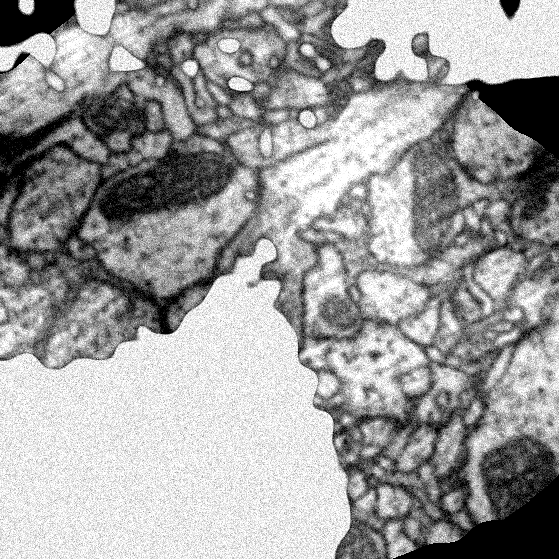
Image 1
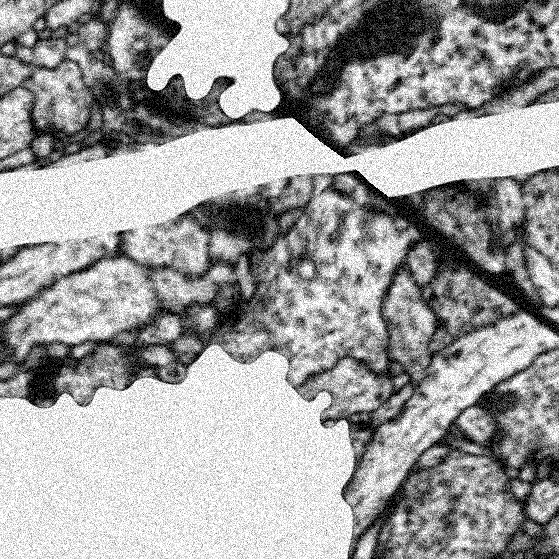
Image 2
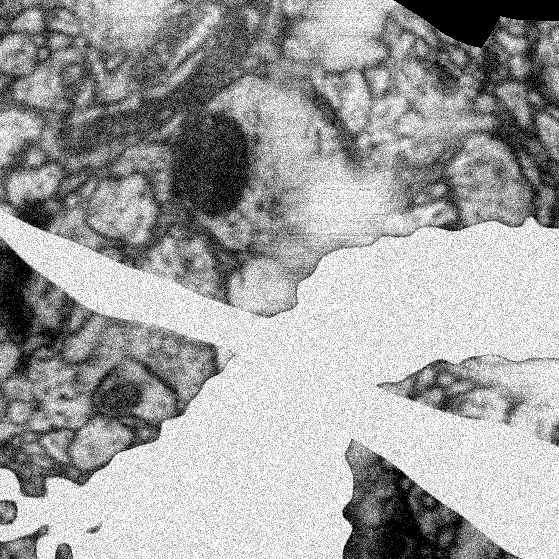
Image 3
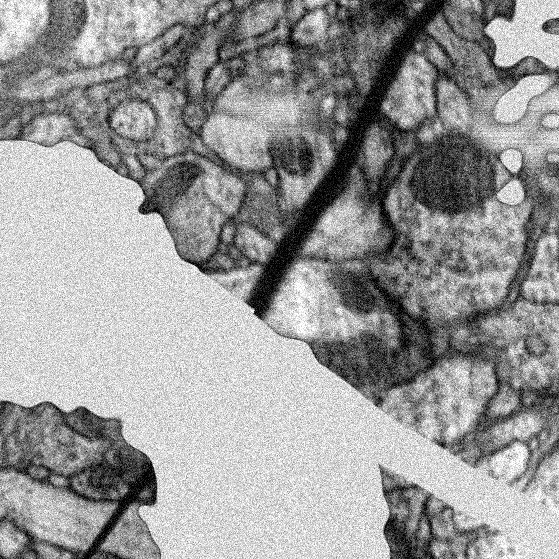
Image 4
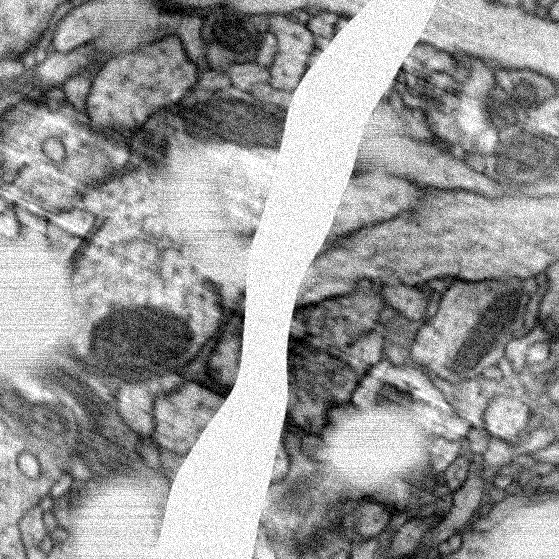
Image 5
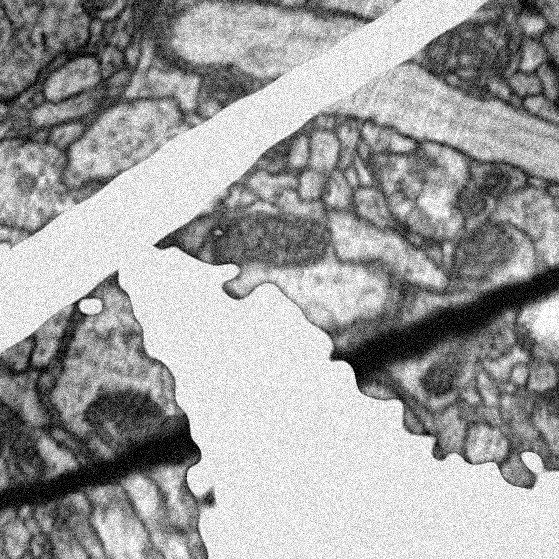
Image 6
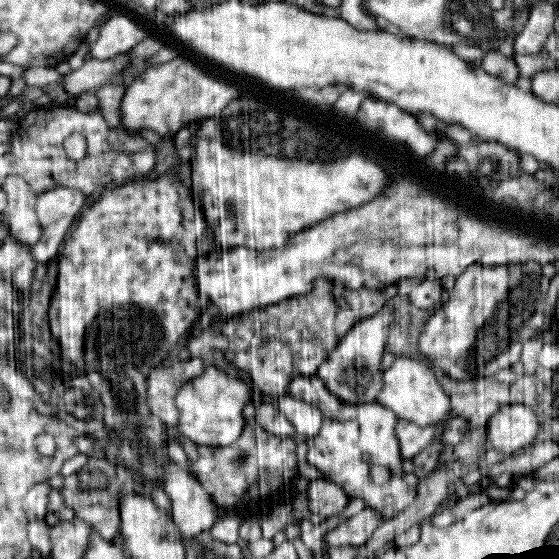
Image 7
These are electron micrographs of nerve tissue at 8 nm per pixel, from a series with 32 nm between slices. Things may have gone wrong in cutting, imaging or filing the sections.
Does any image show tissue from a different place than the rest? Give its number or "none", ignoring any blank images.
2

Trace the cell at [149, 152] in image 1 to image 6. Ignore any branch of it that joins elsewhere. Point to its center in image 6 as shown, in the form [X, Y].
[260, 181]

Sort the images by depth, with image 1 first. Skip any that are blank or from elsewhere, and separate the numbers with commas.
1, 3, 7, 5, 4, 6

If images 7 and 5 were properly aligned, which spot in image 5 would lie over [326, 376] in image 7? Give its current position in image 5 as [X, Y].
[358, 401]

